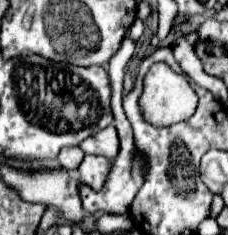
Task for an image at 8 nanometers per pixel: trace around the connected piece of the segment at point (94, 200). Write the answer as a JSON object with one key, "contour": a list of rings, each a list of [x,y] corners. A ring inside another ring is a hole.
{"contour":[[[120,48],[108,62],[108,74],[110,74],[110,82],[112,82],[112,114],[114,114],[114,126],[118,130],[120,136],[120,152],[112,162],[112,170],[104,182],[104,188],[100,192],[94,190],[86,190],[86,186],[82,188],[82,206],[88,214],[126,214],[130,210],[130,200],[134,200],[138,188],[142,186],[142,168],[132,168],[132,152],[134,152],[134,142],[132,142],[132,134],[130,134],[130,124],[128,118],[122,110],[122,78],[124,78],[124,70],[126,64],[130,60],[132,52],[126,48]]]}

